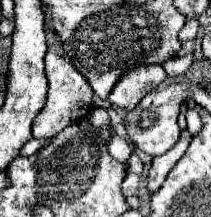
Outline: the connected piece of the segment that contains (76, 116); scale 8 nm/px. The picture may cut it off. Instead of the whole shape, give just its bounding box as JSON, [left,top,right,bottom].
[32,38,94,139]

